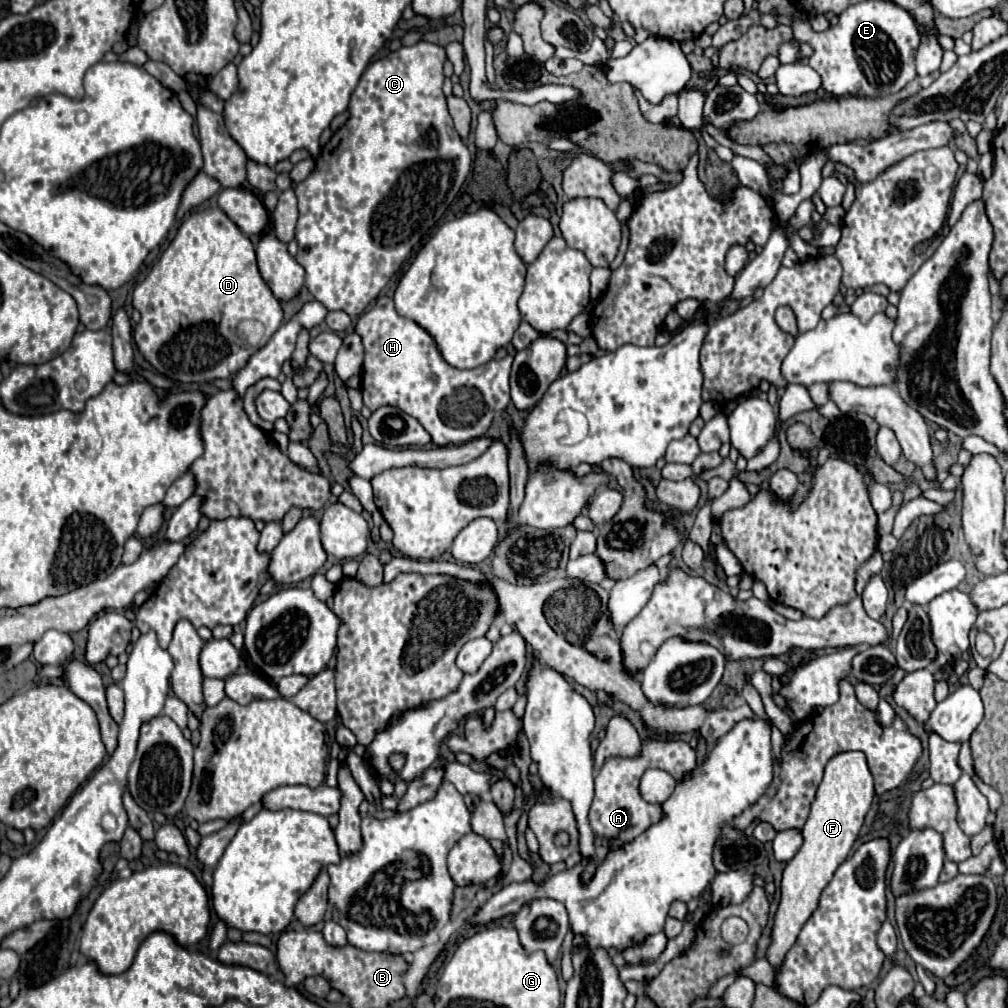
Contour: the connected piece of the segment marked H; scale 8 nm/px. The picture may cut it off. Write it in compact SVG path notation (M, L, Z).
M379 296L375 300L373 308L359 318L355 332L365 346L361 372L365 406L371 408L371 412L381 406L401 408L427 428L437 446L465 444L481 438L493 420L493 414L501 412L511 400L509 372L513 356L505 356L499 362L489 360L471 370L451 368L443 360L433 338L413 320L399 316L389 296Z

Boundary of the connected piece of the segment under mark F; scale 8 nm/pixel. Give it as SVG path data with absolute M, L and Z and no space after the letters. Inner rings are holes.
M859 750L839 752L835 754L825 768L825 776L819 784L815 800L811 804L811 812L807 824L803 826L803 846L795 854L791 862L787 862L781 880L781 902L775 914L775 926L771 932L773 944L769 948L769 962L777 970L783 962L787 950L795 944L801 926L809 920L813 910L817 908L819 896L823 888L831 882L839 864L849 856L851 846L857 840L857 834L863 826L865 814L871 808L875 796L873 776L867 766L867 758Z

